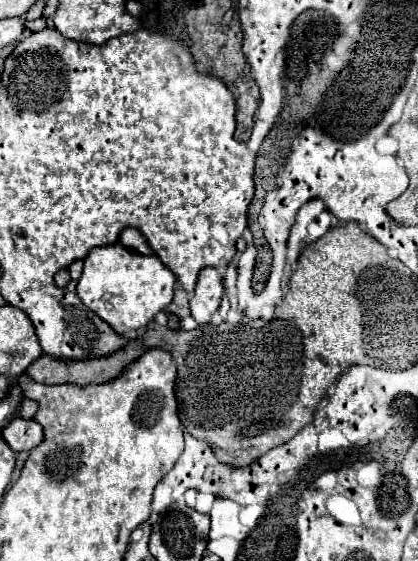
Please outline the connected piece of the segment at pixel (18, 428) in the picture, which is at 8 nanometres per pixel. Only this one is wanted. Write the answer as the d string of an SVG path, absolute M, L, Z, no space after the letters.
M15 418L5 426L3 438L13 452L33 450L37 444L43 442L43 428L35 420Z

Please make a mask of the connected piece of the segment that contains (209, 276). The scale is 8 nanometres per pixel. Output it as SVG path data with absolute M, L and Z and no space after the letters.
M205 268L199 278L191 298L191 316L199 326L211 322L213 312L219 308L223 296L223 280L215 268Z

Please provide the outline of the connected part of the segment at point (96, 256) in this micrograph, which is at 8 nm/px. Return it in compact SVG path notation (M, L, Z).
M115 242L89 250L83 262L85 268L77 284L77 294L89 310L111 324L119 334L147 326L153 316L173 300L175 274L155 254L135 254Z

